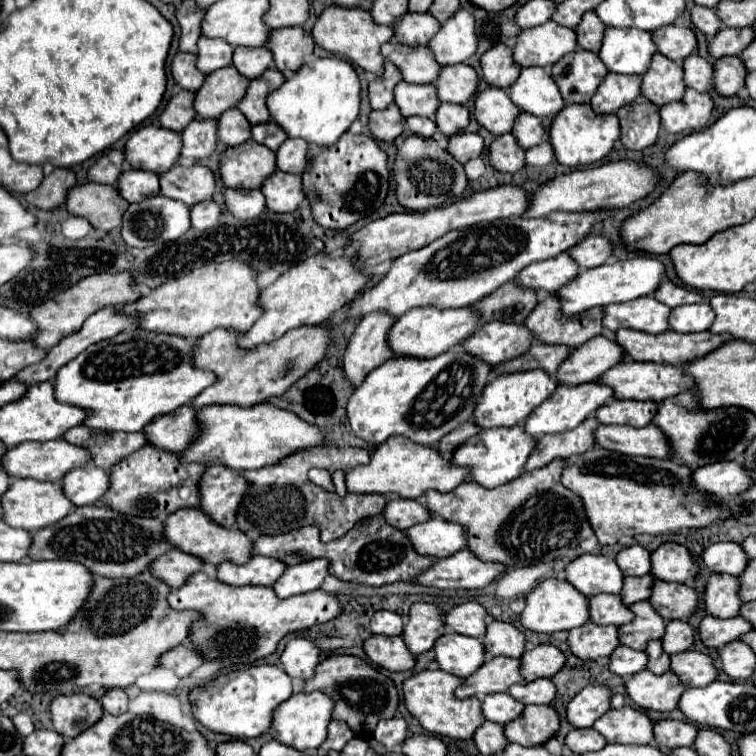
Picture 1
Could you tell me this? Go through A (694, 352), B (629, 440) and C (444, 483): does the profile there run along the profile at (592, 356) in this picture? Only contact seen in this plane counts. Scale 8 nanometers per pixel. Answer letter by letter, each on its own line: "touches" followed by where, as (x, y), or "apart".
A: touches (619, 345)
B: apart
C: apart

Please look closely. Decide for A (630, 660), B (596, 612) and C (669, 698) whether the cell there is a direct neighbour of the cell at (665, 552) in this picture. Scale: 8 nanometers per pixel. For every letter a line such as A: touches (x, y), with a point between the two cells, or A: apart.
A: apart
B: apart
C: apart

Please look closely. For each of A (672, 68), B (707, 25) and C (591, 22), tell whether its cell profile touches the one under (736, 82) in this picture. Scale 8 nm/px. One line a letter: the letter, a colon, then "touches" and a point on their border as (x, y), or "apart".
A: apart
B: apart
C: apart

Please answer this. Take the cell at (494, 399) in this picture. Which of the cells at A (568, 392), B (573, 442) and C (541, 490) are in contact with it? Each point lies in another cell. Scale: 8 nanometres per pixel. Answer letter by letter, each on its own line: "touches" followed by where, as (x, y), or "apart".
A: touches (541, 404)
B: apart
C: apart

